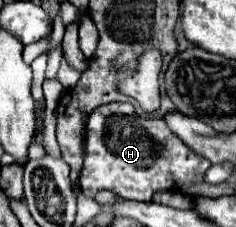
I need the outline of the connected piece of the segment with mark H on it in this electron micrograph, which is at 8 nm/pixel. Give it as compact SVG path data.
M106 103L92 111L92 135L86 137L84 167L82 167L78 181L80 181L86 197L94 197L98 191L110 189L124 199L150 201L156 191L166 191L166 189L170 191L170 189L178 189L182 185L202 183L204 171L210 165L212 163L206 157L194 153L188 145L184 145L182 139L168 129L164 119L138 117L130 103Z

